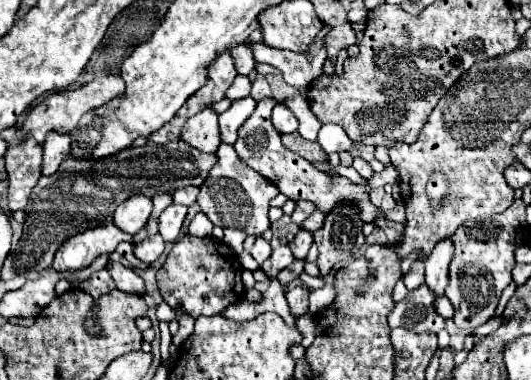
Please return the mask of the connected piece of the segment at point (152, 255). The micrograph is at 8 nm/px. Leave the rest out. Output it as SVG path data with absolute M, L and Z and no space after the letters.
M159 234L155 236L149 236L145 238L143 242L139 242L135 246L135 256L141 260L141 262L147 262L147 264L153 264L165 250L165 242Z

